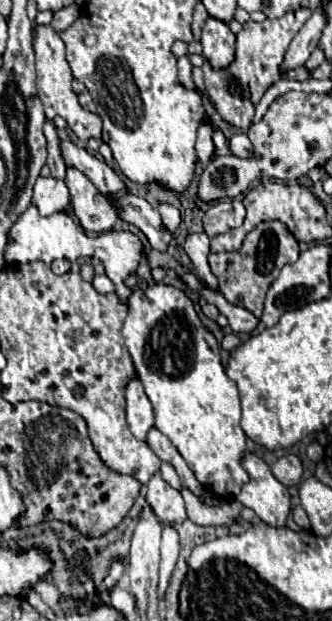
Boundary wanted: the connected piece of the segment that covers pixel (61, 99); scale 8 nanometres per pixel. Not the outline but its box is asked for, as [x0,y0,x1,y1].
[33,25,103,139]

